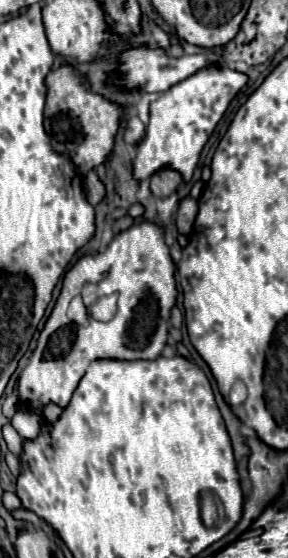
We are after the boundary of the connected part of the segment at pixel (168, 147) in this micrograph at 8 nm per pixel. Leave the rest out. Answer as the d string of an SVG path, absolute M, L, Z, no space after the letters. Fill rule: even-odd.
M211 64L207 68L197 70L197 74L191 74L189 78L181 80L177 86L171 86L167 92L159 94L159 98L151 102L145 136L135 148L135 158L131 162L133 178L143 180L161 170L161 166L169 166L181 172L183 178L189 182L205 142L213 134L229 102L237 96L239 88L247 84L247 80L247 74L231 70L227 64Z

